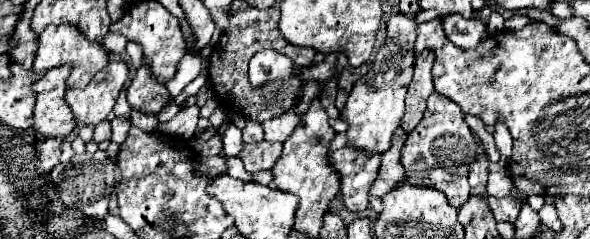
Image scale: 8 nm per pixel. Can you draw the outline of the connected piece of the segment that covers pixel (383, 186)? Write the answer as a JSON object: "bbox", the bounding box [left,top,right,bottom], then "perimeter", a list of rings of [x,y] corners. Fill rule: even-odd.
{"bbox":[370,128,408,196],"perimeter":[[[398,128],[394,136],[396,136],[394,146],[382,154],[380,174],[378,174],[378,180],[372,184],[370,196],[384,196],[390,190],[394,190],[398,186],[398,182],[404,180],[404,168],[400,166],[400,152],[402,152],[402,146],[406,142],[408,132]]]}

